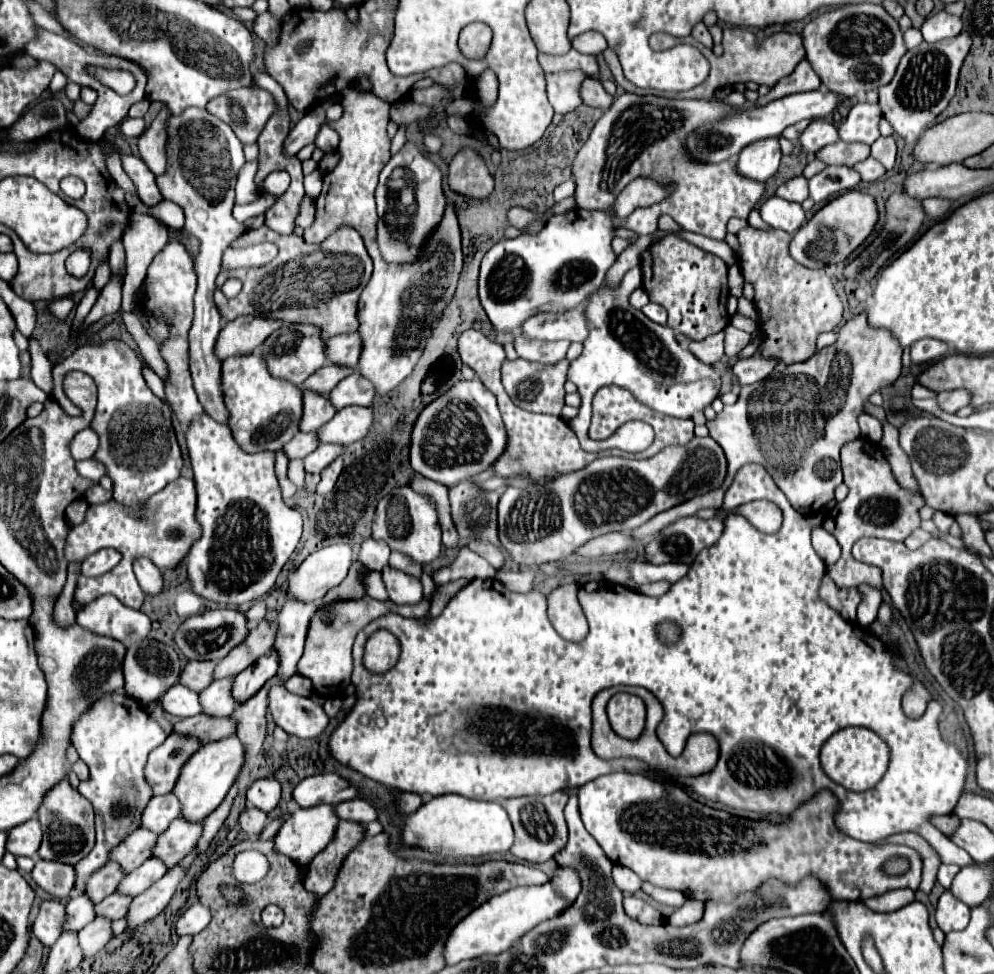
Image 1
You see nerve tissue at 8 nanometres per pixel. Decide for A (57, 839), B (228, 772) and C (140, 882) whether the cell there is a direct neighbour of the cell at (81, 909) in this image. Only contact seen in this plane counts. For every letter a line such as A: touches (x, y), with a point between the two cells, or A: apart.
A: apart
B: apart
C: apart

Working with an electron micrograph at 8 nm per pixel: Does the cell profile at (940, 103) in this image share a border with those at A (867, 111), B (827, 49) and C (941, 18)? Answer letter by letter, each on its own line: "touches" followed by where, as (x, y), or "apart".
A: touches (880, 109)
B: touches (894, 72)
C: touches (943, 38)

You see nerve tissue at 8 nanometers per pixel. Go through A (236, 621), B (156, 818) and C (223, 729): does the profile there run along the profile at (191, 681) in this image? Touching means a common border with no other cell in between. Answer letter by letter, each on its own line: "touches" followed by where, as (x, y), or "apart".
A: touches (200, 660)
B: apart
C: apart

